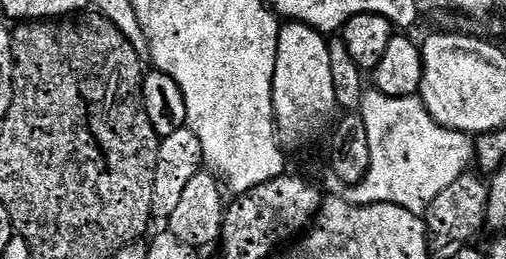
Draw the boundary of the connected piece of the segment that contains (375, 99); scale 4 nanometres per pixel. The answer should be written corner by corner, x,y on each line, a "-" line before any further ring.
376,91
366,92
361,100
359,116
365,120
367,143
371,143
371,167
369,174
359,184
348,190
348,200
355,205
391,203
418,215
424,214
435,198
446,187
451,187
474,164
475,143
470,134
443,127
427,111
420,96
392,97

